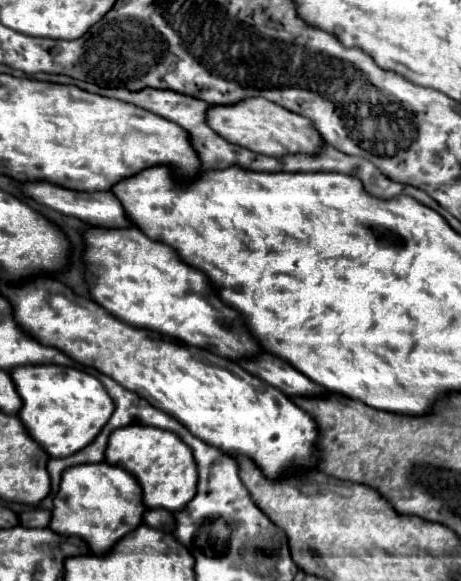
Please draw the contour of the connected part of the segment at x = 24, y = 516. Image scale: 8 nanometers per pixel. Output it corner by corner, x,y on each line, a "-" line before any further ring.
26,510
20,516
20,526
26,528
46,528
50,522
50,512
48,510

